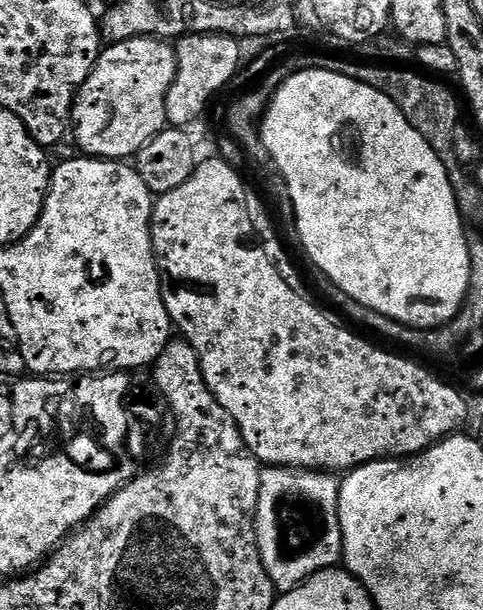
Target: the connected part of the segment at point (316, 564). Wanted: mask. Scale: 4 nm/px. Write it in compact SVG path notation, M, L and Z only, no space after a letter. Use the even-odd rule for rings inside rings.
M267 466L260 474L259 501L256 508L256 542L264 545L261 553L262 561L268 561L266 571L272 573L300 573L300 582L313 577L318 571L337 566L343 558L341 519L332 517L338 513L340 498L339 480L333 474L321 470L292 469L284 466ZM276 497L308 497L308 501L316 501L320 509L324 509L324 517L328 517L328 533L324 533L324 541L308 553L308 557L300 557L300 561L280 561L280 553L276 553Z

